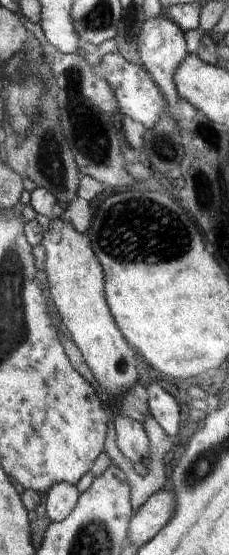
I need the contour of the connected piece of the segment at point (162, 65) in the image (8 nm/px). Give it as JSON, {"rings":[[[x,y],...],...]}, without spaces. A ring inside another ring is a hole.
{"rings":[[[160,16],[156,19],[148,19],[142,28],[141,35],[137,41],[138,57],[141,66],[152,76],[158,86],[162,88],[168,102],[168,108],[172,113],[178,109],[178,92],[175,86],[175,75],[182,64],[187,60],[186,38],[179,26]]]}

